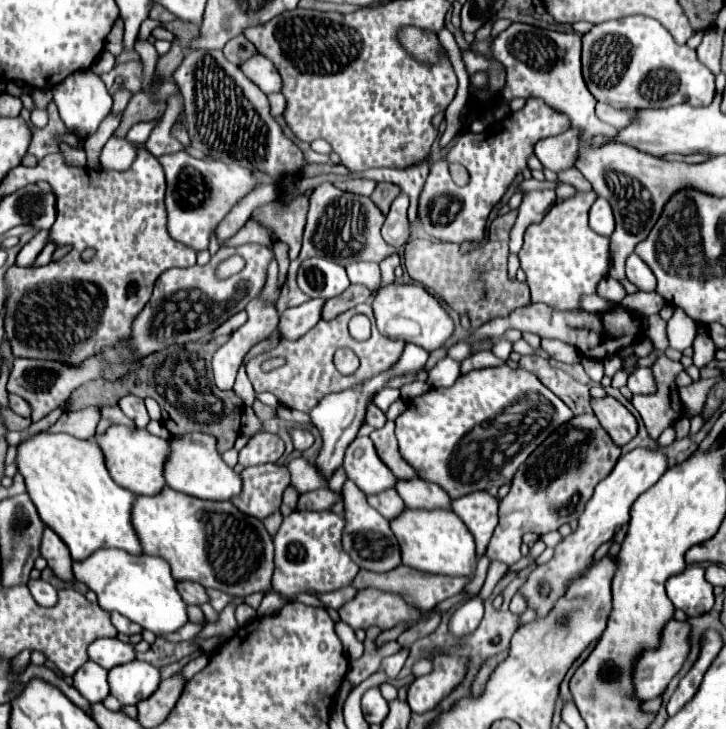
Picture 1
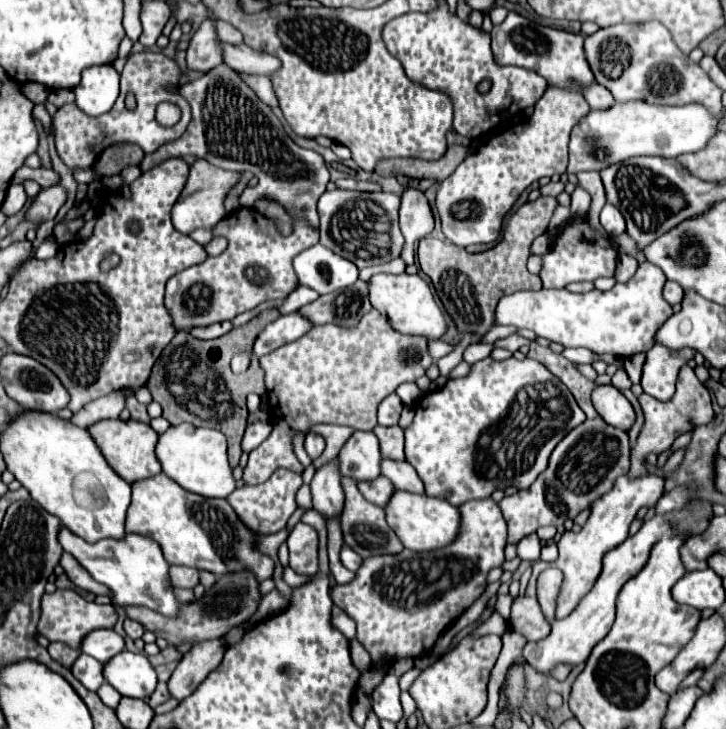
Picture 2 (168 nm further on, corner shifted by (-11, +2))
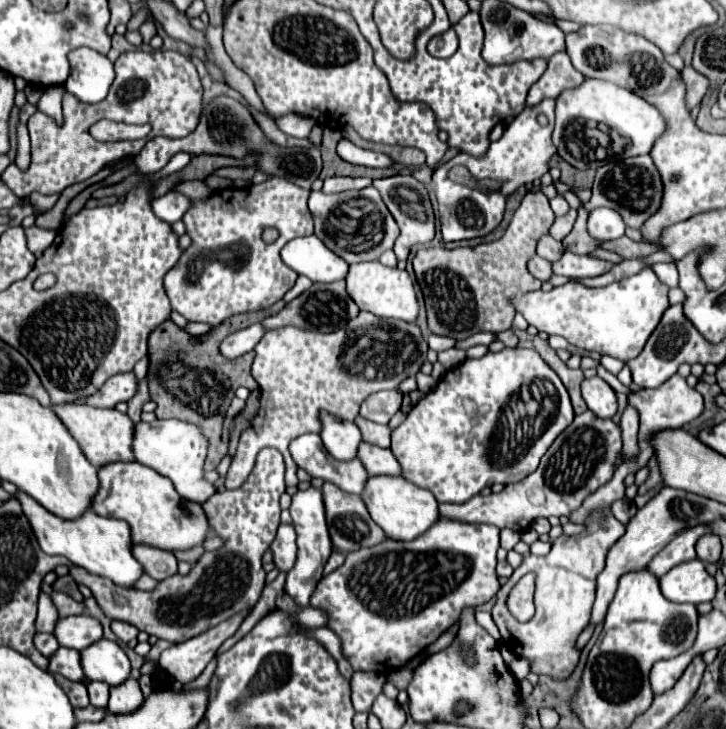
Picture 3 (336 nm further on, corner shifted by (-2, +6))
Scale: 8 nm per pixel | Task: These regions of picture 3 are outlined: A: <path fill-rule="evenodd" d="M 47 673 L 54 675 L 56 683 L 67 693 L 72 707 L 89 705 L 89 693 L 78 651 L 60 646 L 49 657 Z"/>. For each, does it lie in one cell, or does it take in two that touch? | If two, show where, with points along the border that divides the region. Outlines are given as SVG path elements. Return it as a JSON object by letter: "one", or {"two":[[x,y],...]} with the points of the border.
{"A":{"two":[[54,675],[59,673],[69,680],[81,680],[84,682]]}}

